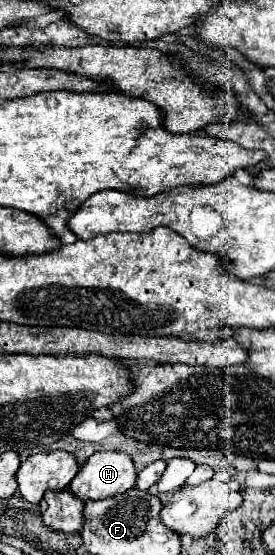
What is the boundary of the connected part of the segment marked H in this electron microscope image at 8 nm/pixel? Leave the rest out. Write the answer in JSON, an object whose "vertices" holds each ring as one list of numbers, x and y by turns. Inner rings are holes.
{"vertices":[[118,451,94,453,70,483,70,491,82,501,108,499,134,489,136,469,130,455]]}

